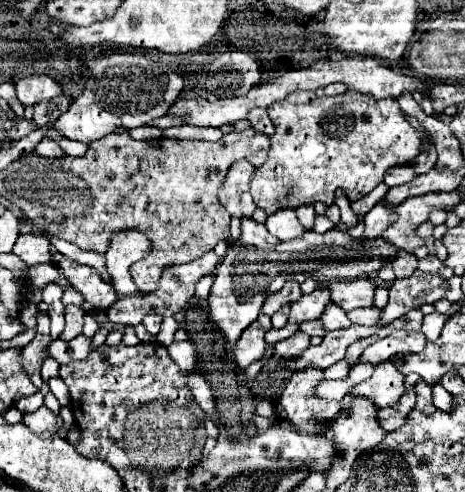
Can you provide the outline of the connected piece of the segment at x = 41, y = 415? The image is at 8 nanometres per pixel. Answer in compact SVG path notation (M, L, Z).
M41 406L37 412L33 414L25 414L23 422L31 428L31 432L35 434L59 434L59 430L63 428L63 418L61 416L53 416L45 406Z

